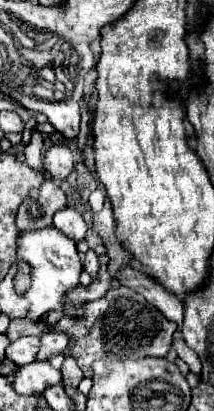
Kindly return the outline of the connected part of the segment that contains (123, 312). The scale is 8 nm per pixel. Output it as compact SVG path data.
M126 286L112 288L104 298L96 302L86 304L86 318L84 320L72 320L64 316L58 324L52 326L54 332L64 332L68 336L68 342L72 346L72 356L78 360L82 372L88 376L92 374L92 362L100 358L114 358L114 360L126 360L130 354L132 358L146 358L146 356L166 356L168 348L172 344L172 336L176 332L176 324L170 320L162 320L162 312L154 308L146 298L142 298L138 292Z

